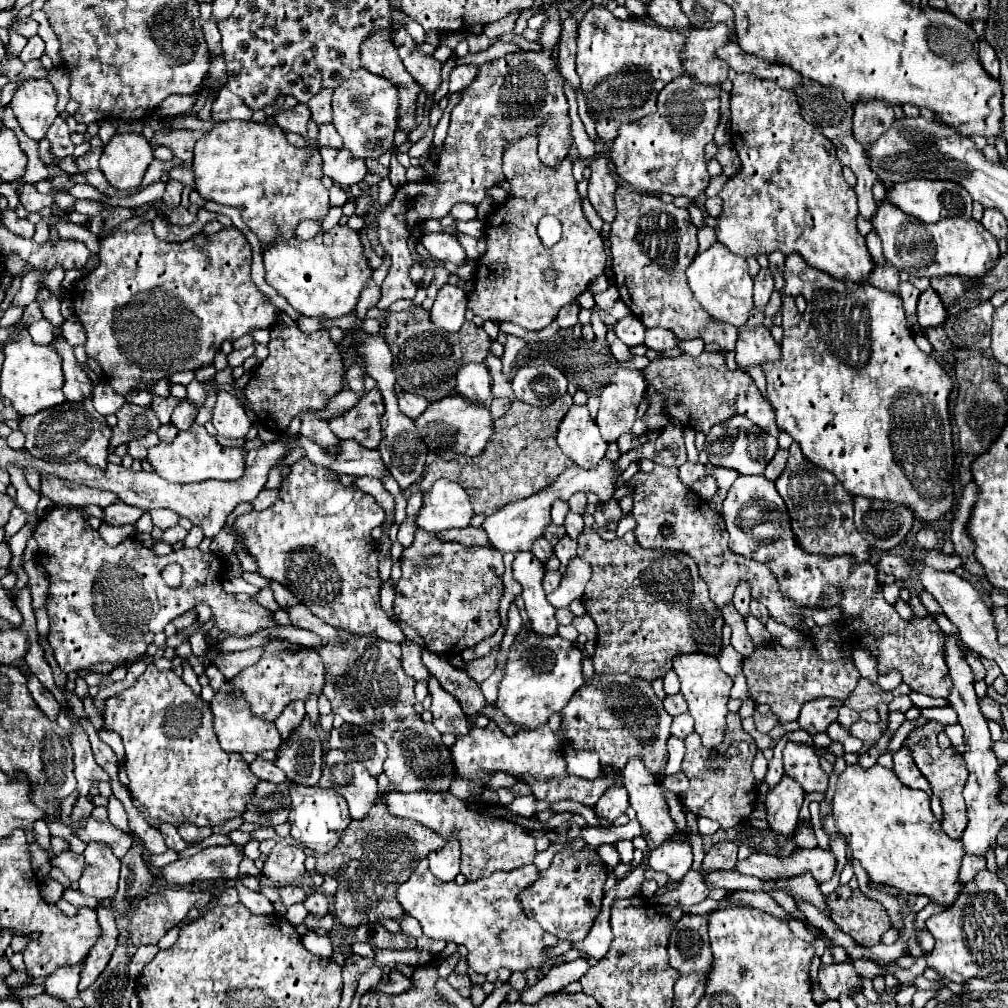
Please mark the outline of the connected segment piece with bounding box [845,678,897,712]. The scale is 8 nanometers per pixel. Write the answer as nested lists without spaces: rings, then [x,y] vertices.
[[[861,678],[855,692],[845,700],[845,706],[859,712],[867,708],[877,708],[877,705],[882,702],[889,704],[896,695],[894,691],[883,691],[877,684],[869,684],[867,680]]]

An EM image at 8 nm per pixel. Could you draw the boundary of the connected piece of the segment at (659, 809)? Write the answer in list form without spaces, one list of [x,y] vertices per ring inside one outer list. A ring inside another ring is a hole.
[[[631,758],[627,762],[627,766],[623,770],[623,786],[629,792],[629,804],[637,812],[637,820],[639,820],[639,824],[643,828],[643,838],[645,838],[649,850],[655,850],[657,846],[661,846],[665,842],[671,842],[671,838],[673,838],[673,834],[677,830],[677,824],[669,816],[667,802],[665,802],[663,794],[657,788],[657,782],[659,780],[651,772],[647,772],[647,768],[641,762],[641,758]]]

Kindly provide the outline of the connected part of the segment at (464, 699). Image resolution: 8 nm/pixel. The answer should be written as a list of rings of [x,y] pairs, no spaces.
[[[424,649],[422,662],[441,686],[461,702],[461,706],[467,714],[475,714],[487,704],[479,684],[466,672],[454,668],[447,656],[441,656],[441,654]]]

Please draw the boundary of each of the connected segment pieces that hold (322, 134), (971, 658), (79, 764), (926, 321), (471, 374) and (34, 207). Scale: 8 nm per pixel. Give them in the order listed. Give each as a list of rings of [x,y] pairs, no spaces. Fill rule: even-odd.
[[[327,124],[327,126],[319,126],[317,142],[319,142],[319,146],[333,146],[333,148],[341,148],[341,146],[343,146],[341,136],[337,134],[337,130],[335,130],[331,124]]]
[[[973,652],[967,654],[967,662],[971,664],[971,670],[973,670],[975,680],[983,680],[983,678],[985,678],[985,668],[983,668],[983,664],[979,662],[979,658],[977,658]]]
[[[79,724],[73,726],[71,744],[73,744],[73,752],[75,752],[73,762],[75,762],[77,790],[79,790],[81,796],[87,796],[87,794],[89,794],[89,786],[91,786],[95,780],[111,782],[107,772],[95,762],[91,744],[89,744],[89,740],[87,740],[87,734],[85,734],[85,730],[83,730]]]
[[[931,288],[921,292],[921,296],[919,296],[917,318],[919,318],[919,326],[921,328],[941,326],[945,322],[945,318],[947,318],[947,310],[945,310],[945,306],[941,306],[939,294],[933,292]]]
[[[465,364],[457,372],[457,392],[475,404],[491,400],[491,374],[485,364]]]
[[[19,178],[17,182],[13,182],[13,186],[17,188],[17,196],[19,196],[19,204],[25,206],[29,212],[39,212],[39,208],[43,206],[51,206],[53,198],[47,194],[39,194],[35,190],[33,184],[27,184],[23,178]]]

